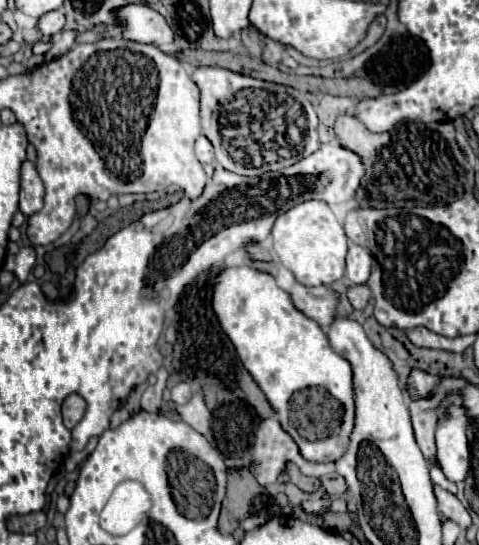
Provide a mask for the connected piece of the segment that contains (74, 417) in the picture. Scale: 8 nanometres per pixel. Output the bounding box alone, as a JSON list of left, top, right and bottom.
[62,394,86,430]

